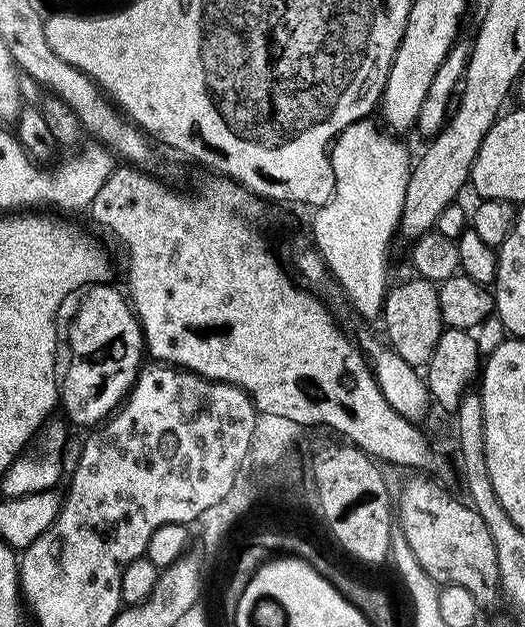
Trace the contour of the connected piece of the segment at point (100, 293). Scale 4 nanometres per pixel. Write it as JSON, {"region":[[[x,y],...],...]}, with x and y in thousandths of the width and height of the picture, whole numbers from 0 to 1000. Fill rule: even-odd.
{"region":[[[181,455],[171,458],[166,463],[164,472],[150,493],[149,499],[141,509],[141,522],[137,525],[139,537],[149,541],[149,552],[145,552],[145,561],[160,569],[179,569],[179,550],[221,550],[221,553],[206,553],[206,557],[198,557],[194,560],[194,553],[187,557],[194,566],[202,563],[202,560],[229,560],[221,569],[229,573],[229,576],[221,576],[221,582],[217,582],[217,576],[210,576],[210,582],[206,582],[206,573],[210,569],[202,569],[202,585],[179,585],[179,582],[168,582],[168,579],[156,577],[156,589],[145,587],[143,582],[135,581],[130,589],[130,596],[120,596],[118,609],[114,614],[114,649],[116,654],[124,656],[128,665],[145,678],[164,678],[162,681],[175,681],[190,673],[196,673],[225,648],[234,641],[234,636],[242,632],[242,628],[250,624],[250,617],[259,609],[259,601],[265,596],[265,592],[255,587],[255,579],[261,576],[251,576],[248,579],[248,585],[240,585],[236,589],[236,550],[240,550],[240,557],[244,553],[251,553],[255,550],[255,560],[259,563],[276,565],[278,555],[274,550],[274,531],[272,523],[265,515],[265,509],[257,504],[257,498],[251,494],[250,488],[244,488],[242,475],[238,469],[229,463],[229,466],[219,458],[204,458],[200,455]],[[179,595],[210,595],[206,601],[206,608],[190,608],[190,604],[179,604],[183,598]]]}

